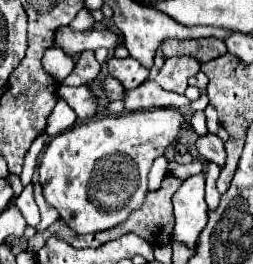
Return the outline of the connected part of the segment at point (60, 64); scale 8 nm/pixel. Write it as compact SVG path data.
M49 49L45 51L43 55L43 69L53 77L57 79L57 83L63 83L63 79L73 71L73 59L67 59L67 55L63 55L63 51L55 49Z

